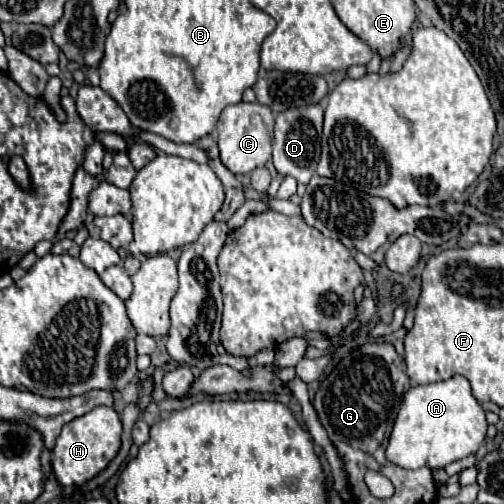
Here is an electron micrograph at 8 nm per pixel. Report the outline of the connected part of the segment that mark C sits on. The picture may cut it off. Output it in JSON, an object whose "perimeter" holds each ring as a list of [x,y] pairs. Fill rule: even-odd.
{"perimeter":[[[235,103],[223,109],[219,123],[219,151],[223,165],[235,175],[247,175],[257,167],[265,167],[271,159],[271,141],[273,141],[273,113],[261,103]]]}

